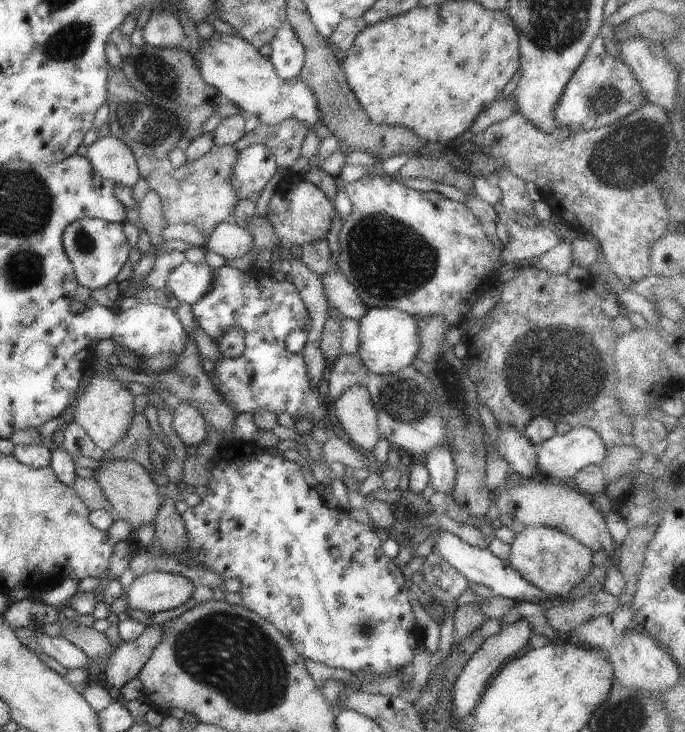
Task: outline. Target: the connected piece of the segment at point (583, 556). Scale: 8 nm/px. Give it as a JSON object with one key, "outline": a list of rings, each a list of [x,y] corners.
{"outline":[[[530,526],[515,534],[510,544],[511,553],[508,564],[520,572],[524,580],[532,586],[544,590],[553,597],[567,596],[591,572],[592,550],[580,544],[574,537],[568,536],[558,528],[550,526]]]}

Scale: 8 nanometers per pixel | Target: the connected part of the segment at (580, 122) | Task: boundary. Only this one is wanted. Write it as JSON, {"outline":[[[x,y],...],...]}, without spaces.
{"outline":[[[604,51],[600,56],[592,53],[585,57],[572,74],[560,102],[554,106],[554,120],[558,128],[567,127],[570,134],[586,132],[608,126],[632,114],[636,108],[646,103],[640,82],[636,80],[632,68],[628,68],[621,58]]]}

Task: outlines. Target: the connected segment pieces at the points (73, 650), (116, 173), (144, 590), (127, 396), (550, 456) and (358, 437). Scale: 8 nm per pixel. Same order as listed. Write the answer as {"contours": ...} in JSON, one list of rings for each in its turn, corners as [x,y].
{"contours":[[[[43,632],[35,634],[38,646],[44,650],[48,656],[52,656],[59,664],[64,666],[67,670],[75,670],[84,668],[89,672],[90,663],[88,657],[80,648],[68,642],[64,637],[50,637],[47,633]]],[[[109,135],[96,140],[88,146],[85,157],[92,163],[94,172],[104,180],[129,188],[140,180],[136,157],[119,138]]],[[[163,571],[144,573],[125,590],[127,608],[153,615],[186,603],[194,590],[196,586],[185,576]]],[[[97,374],[90,380],[86,392],[80,394],[75,402],[73,421],[80,424],[92,442],[104,452],[112,450],[115,444],[124,440],[135,415],[135,395],[122,383],[118,379],[110,380],[106,376]]],[[[572,427],[565,434],[555,433],[550,440],[539,444],[536,451],[538,469],[542,475],[564,481],[567,478],[574,478],[586,466],[601,466],[604,458],[608,456],[609,449],[595,430],[588,427]]],[[[360,384],[348,388],[334,400],[334,416],[342,426],[344,435],[355,447],[373,457],[372,452],[382,438],[376,420],[376,408],[366,387]]]]}

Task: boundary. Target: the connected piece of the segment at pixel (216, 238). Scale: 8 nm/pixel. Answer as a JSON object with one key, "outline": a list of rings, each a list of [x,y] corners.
{"outline":[[[232,220],[218,223],[204,244],[206,252],[215,252],[225,260],[248,254],[256,244],[247,230]]]}

